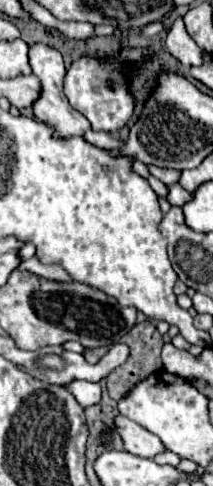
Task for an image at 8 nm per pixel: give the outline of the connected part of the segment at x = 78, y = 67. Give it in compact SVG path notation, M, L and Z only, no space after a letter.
M124 48L122 54L114 60L96 60L96 58L80 58L76 60L70 70L66 72L64 80L64 94L70 102L70 106L88 118L92 124L92 130L104 130L104 132L116 132L122 128L134 110L134 100L126 90L126 82L122 78L120 68L128 62L142 62L144 54L142 50L130 50Z

